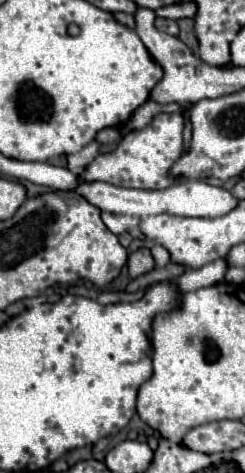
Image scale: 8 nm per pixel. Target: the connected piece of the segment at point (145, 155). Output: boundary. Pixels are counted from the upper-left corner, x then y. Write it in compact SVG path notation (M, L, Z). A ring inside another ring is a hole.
M156 114L152 122L142 130L128 132L116 150L98 154L84 170L78 174L80 182L108 182L124 188L140 188L140 190L164 190L174 184L168 178L168 170L182 156L182 130L184 116L182 114Z

